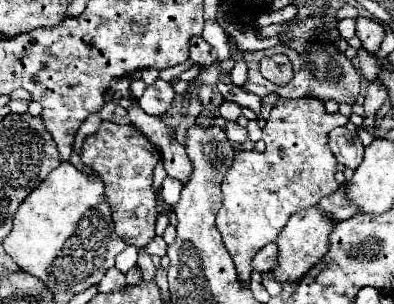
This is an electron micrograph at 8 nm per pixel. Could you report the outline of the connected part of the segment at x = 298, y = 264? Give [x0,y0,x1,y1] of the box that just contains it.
[269,207,333,283]

